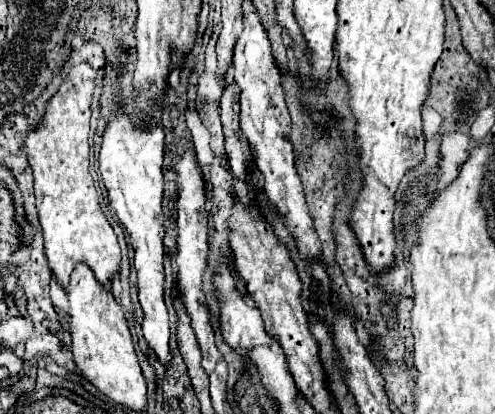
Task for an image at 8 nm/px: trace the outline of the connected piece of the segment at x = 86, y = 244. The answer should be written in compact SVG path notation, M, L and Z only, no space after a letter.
M82 62L74 66L58 92L46 102L46 112L38 126L24 136L28 164L34 172L36 208L44 230L48 266L62 286L66 286L66 278L70 278L70 270L78 260L86 262L102 284L110 284L114 272L120 270L118 238L98 204L94 180L88 170L90 96L94 80L96 70L90 64Z

